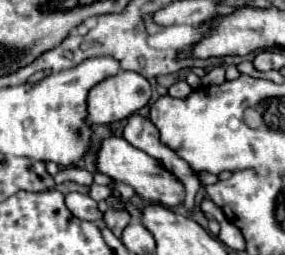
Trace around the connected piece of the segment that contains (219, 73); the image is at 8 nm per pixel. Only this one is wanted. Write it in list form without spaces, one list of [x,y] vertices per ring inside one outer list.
[[[223,65],[214,67],[201,79],[203,85],[221,84],[225,81],[225,67]]]

